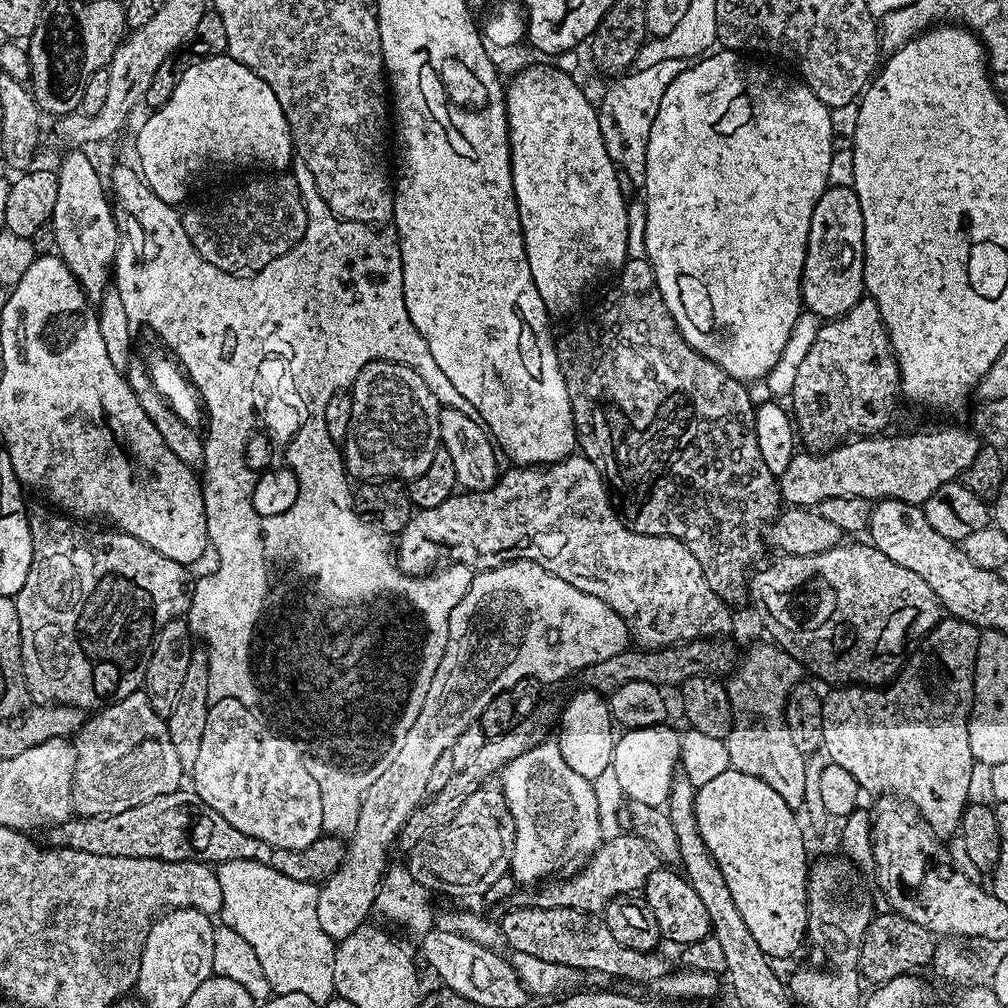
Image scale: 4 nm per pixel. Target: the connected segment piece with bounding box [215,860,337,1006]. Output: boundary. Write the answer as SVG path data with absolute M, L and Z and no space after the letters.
M231 860L225 864L219 865L215 869L218 878L218 886L222 886L222 906L220 907L218 916L222 924L229 927L230 930L237 931L243 938L250 942L251 949L258 956L259 965L266 974L266 982L270 982L273 993L276 994L306 994L306 998L310 998L310 1002L314 1002L318 1006L323 1006L329 999L334 996L336 987L334 986L334 958L336 957L337 941L330 938L330 934L326 934L326 930L322 930L322 926L318 926L318 898L315 894L309 896L268 896L268 876L270 877L270 869L262 862L250 862L249 860Z

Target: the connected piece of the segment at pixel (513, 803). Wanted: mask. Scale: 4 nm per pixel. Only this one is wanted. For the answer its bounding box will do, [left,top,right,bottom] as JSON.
[498,739,602,886]

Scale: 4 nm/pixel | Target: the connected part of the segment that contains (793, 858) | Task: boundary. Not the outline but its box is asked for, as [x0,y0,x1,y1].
[694,767,810,958]

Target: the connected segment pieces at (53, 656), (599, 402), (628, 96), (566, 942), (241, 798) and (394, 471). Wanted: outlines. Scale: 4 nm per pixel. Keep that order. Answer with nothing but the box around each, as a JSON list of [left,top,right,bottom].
[[14,503,190,710],[556,259,782,606],[598,58,686,169],[498,906,670,986],[190,696,324,850],[342,360,440,482]]

